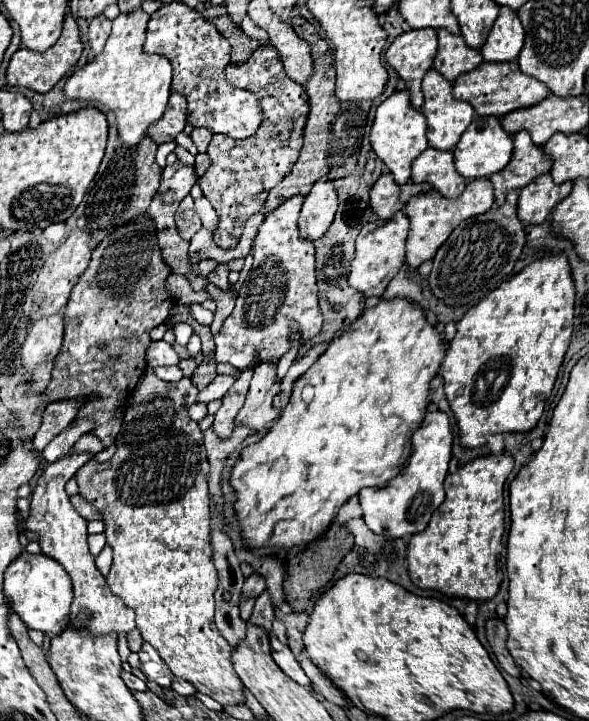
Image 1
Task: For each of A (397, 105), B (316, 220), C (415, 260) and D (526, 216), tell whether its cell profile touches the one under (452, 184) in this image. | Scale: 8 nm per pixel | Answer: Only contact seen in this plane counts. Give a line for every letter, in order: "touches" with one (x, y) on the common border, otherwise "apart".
A: touches (414, 160)
B: apart
C: touches (447, 196)
D: apart

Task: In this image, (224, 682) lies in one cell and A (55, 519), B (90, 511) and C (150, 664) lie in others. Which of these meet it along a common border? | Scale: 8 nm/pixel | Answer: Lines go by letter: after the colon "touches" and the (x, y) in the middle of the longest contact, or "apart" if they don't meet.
A: touches (122, 600)
B: touches (92, 504)
C: touches (160, 657)

